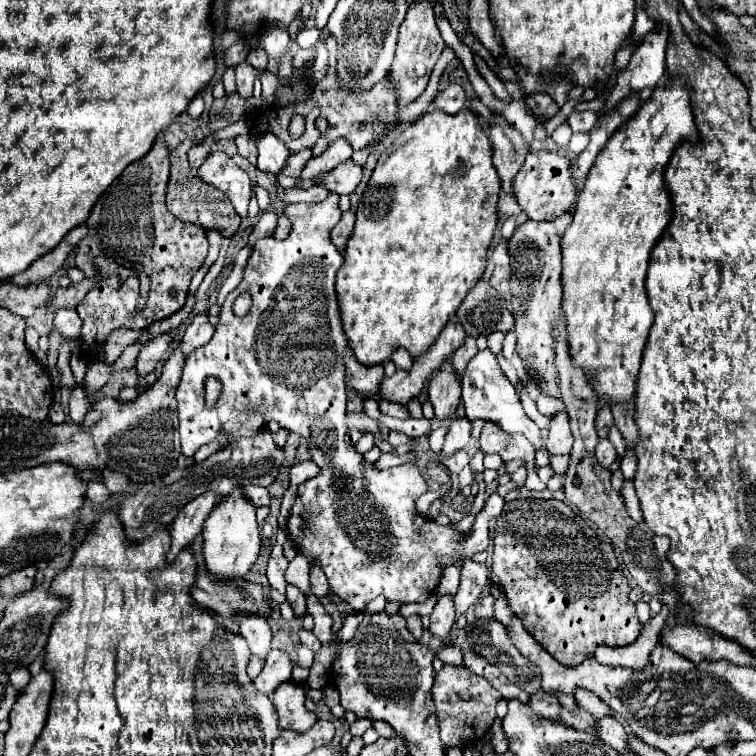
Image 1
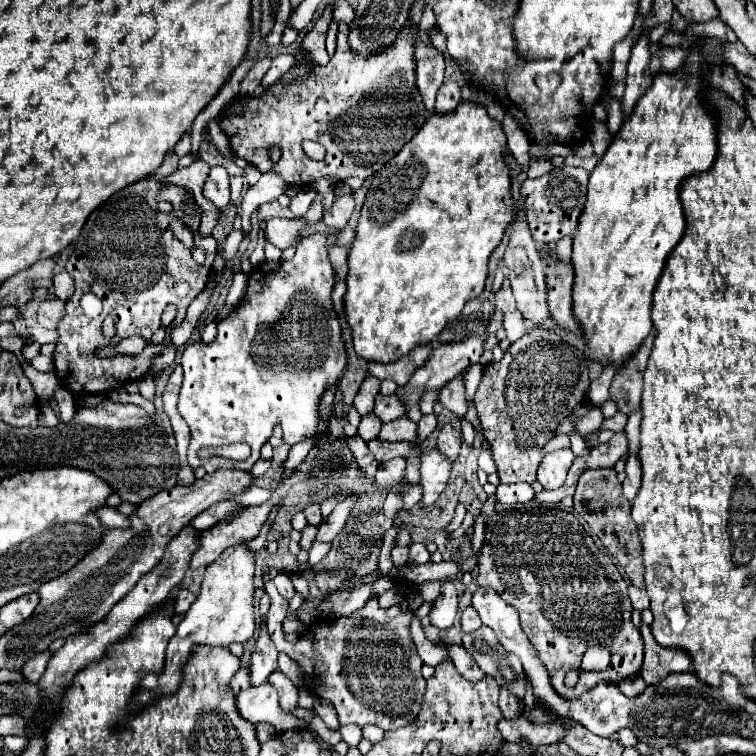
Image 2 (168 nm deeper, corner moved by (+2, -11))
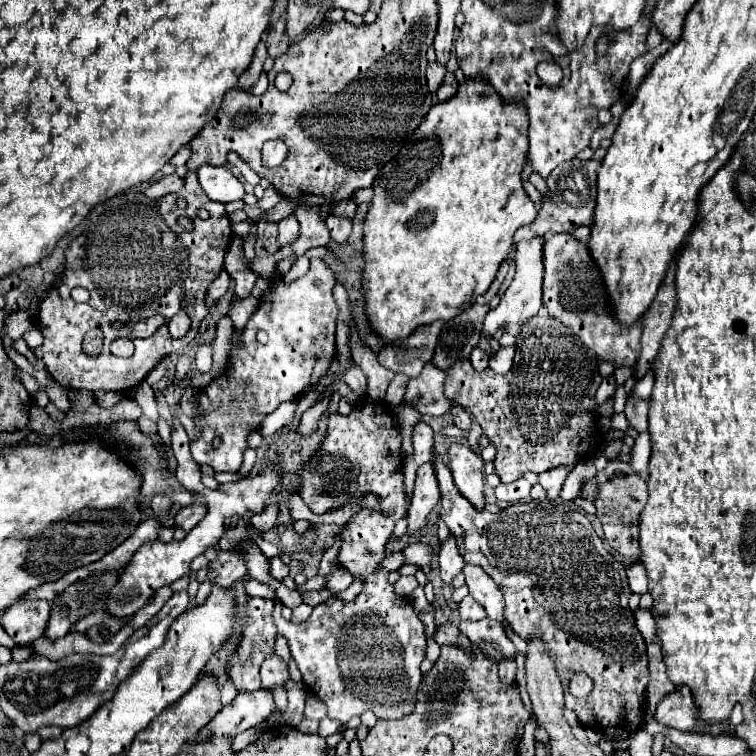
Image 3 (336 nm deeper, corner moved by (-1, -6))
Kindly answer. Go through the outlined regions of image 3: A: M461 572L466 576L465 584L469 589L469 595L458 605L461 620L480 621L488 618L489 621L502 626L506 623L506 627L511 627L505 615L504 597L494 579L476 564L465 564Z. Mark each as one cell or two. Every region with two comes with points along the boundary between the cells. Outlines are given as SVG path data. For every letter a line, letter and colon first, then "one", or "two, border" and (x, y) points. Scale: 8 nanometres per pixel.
A: two, border (469, 595), (483, 608), (487, 617)

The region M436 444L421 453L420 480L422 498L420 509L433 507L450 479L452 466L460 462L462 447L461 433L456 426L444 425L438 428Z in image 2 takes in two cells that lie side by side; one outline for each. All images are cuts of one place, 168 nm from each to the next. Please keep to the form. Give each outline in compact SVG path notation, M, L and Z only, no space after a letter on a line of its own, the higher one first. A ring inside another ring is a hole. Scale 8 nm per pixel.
M444 425L438 428L436 444L439 452L448 459L452 465L460 462L460 448L462 447L461 433L456 430L456 426Z
M437 447L421 453L420 459L420 480L422 498L420 509L433 507L450 479L452 464L439 452Z

